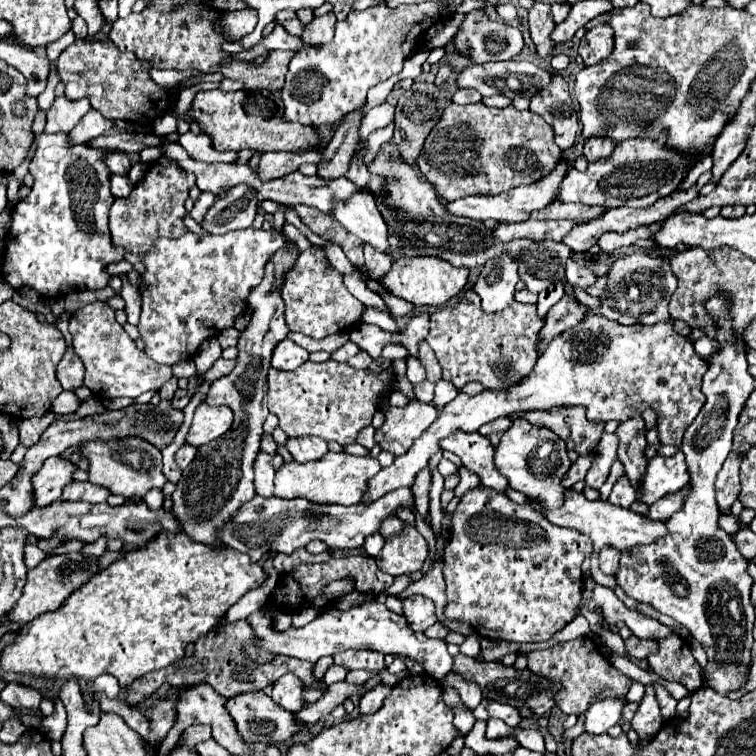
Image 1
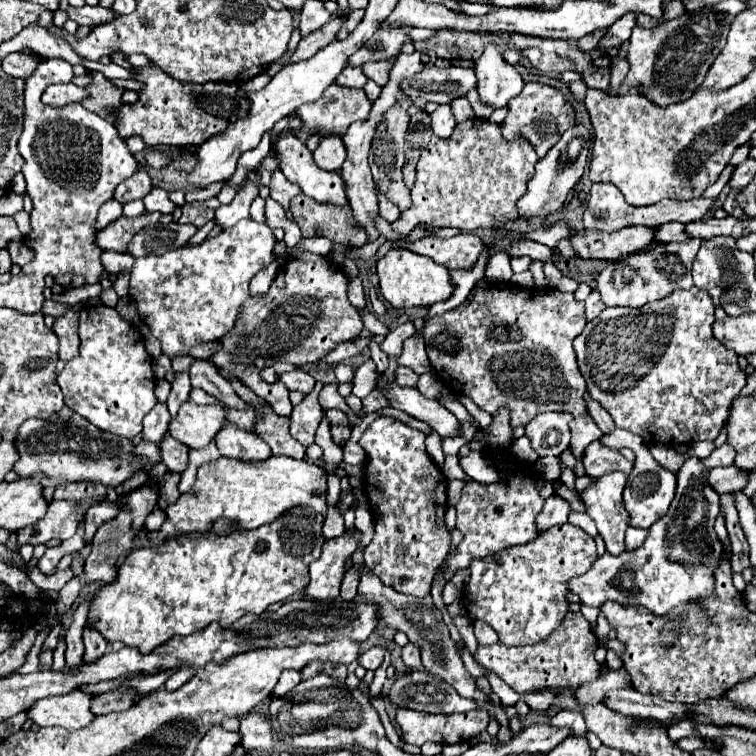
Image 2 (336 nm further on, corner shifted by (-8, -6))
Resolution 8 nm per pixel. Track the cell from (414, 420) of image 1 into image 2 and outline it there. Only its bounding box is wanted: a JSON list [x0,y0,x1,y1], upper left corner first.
[361,418,451,594]

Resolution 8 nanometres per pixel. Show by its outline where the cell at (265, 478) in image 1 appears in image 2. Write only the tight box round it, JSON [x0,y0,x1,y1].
[215,424,271,462]

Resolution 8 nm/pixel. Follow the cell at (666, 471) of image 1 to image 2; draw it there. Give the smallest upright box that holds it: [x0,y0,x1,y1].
[599,428,675,528]

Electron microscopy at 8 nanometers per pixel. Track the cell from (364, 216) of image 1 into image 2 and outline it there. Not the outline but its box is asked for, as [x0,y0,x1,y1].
[271,136,347,206]

